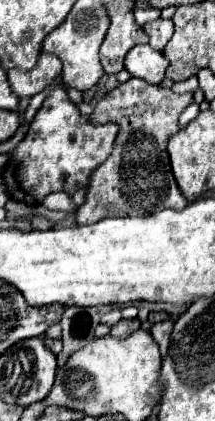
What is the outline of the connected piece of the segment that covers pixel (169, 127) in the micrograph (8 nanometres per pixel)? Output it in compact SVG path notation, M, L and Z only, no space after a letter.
M130 78L128 82L120 84L118 88L114 88L112 92L108 92L104 98L98 100L96 110L90 116L90 120L96 124L116 122L120 126L120 132L116 136L114 150L112 150L110 158L90 176L86 202L76 212L78 226L94 224L106 216L146 216L146 214L154 214L164 208L182 210L188 206L188 200L182 196L182 192L174 180L174 174L172 174L172 168L168 162L168 152L166 152L168 138L180 130L178 116L184 112L184 108L188 104L192 104L192 94L174 94L168 88L142 82L142 78Z

